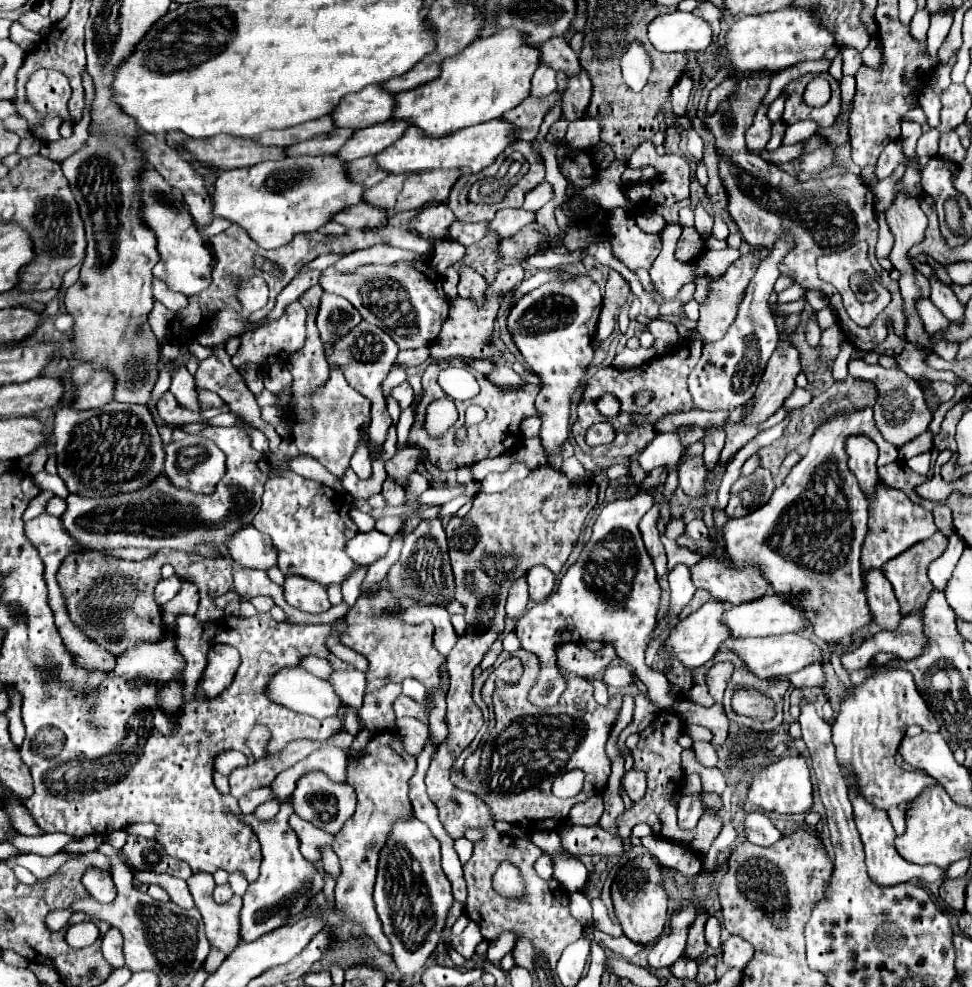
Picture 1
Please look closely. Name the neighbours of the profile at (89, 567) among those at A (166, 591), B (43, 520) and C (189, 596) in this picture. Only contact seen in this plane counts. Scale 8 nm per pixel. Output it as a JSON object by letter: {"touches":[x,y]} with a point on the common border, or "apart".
{"A":{"touches":[154,595]},"B":{"touches":[62,562]},"C":{"touches":[160,619]}}

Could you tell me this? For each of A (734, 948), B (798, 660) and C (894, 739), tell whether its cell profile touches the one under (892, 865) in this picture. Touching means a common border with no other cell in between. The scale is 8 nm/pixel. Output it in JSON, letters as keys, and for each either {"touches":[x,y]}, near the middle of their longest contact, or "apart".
{"A":"apart","B":"apart","C":{"touches":[862,792]}}

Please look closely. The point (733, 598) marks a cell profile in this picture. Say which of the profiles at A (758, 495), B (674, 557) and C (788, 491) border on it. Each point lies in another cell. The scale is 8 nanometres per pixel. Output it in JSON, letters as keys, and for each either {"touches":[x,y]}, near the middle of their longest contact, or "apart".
{"A":"apart","B":{"touches":[696,562]},"C":{"touches":[748,566]}}

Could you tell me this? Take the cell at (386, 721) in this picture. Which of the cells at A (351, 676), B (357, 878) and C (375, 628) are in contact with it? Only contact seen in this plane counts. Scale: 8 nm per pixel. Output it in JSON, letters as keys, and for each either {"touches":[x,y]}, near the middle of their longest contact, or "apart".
{"A":{"touches":[362,701]},"B":{"touches":[383,731]},"C":{"touches":[384,686]}}

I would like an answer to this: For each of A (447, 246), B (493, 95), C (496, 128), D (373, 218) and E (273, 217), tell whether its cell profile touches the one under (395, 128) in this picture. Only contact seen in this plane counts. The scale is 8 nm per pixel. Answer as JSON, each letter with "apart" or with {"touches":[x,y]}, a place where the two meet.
{"A":"apart","B":{"touches":[401,120]},"C":{"touches":[392,142]},"D":"apart","E":{"touches":[340,159]}}

